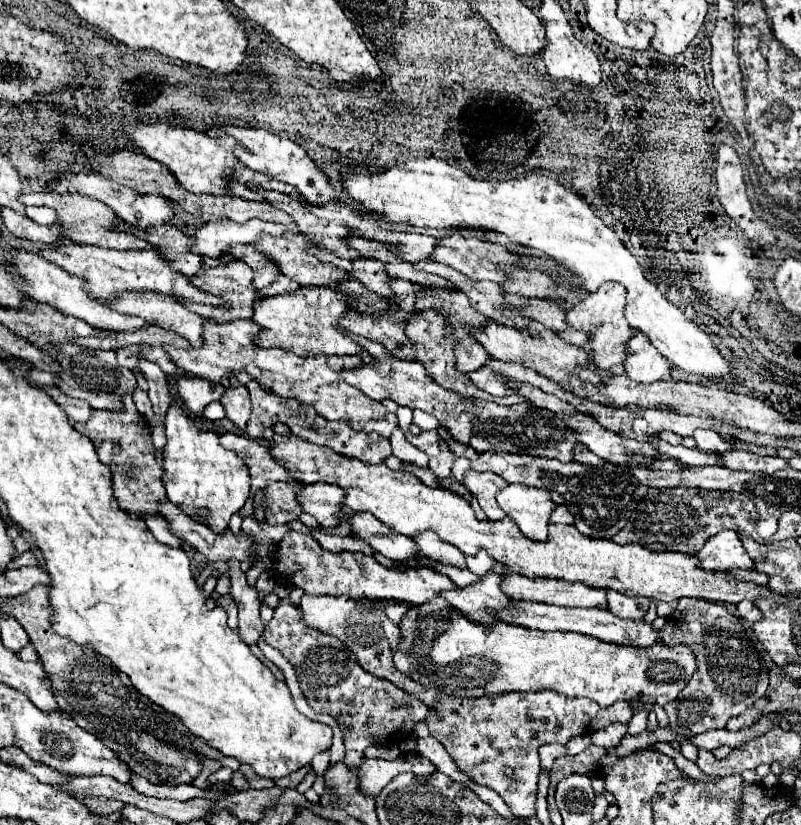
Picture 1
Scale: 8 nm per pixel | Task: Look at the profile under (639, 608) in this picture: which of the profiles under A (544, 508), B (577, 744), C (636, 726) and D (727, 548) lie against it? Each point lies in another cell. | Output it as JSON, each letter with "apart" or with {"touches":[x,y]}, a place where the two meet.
{"A":"apart","B":"apart","C":"apart","D":"apart"}

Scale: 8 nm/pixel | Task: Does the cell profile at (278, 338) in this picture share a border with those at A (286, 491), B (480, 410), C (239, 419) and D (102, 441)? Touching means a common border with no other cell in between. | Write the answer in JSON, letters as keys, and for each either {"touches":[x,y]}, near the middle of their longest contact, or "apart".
{"A":"apart","B":{"touches":[355,341]},"C":"apart","D":"apart"}

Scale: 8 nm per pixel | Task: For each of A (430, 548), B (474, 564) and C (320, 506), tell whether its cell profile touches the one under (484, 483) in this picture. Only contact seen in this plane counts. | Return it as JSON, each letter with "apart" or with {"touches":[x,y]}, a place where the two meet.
{"A":"apart","B":"apart","C":"apart"}

